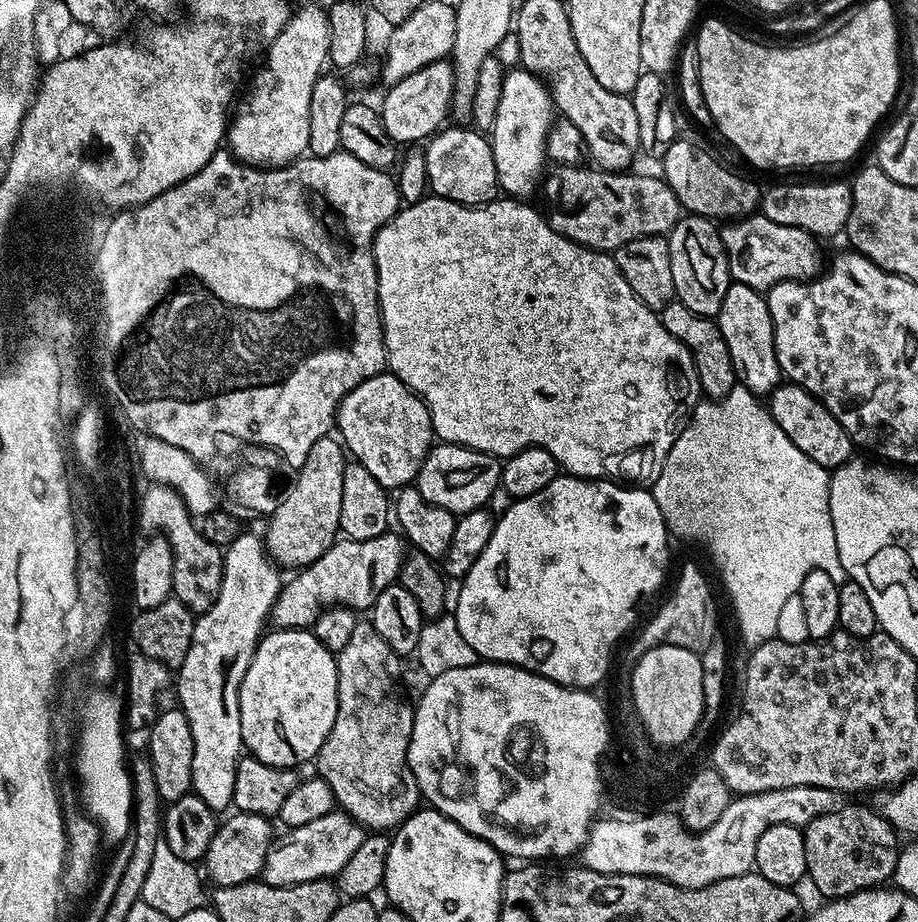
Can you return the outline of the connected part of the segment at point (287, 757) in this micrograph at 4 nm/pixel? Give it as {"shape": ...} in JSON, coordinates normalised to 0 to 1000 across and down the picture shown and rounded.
{"shape":[[[306,681],[296,683],[279,700],[272,722],[261,745],[261,778],[266,811],[279,823],[300,833],[321,834],[322,829],[343,825],[351,805],[364,787],[368,774],[368,731],[366,713],[339,683]]]}

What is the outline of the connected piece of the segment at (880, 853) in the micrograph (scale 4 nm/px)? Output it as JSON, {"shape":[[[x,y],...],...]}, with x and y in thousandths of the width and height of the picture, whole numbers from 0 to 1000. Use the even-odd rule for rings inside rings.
{"shape":[[[912,875],[910,881],[887,887],[876,895],[878,950],[898,974],[918,974],[946,963],[958,963],[973,953],[976,944],[977,899],[958,880],[946,876]]]}

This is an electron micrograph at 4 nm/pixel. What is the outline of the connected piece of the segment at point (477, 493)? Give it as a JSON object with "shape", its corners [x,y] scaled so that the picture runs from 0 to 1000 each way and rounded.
{"shape":[[[479,479],[466,489],[453,515],[451,528],[458,533],[460,540],[464,540],[464,544],[481,549],[481,553],[490,553],[493,557],[515,555],[519,551],[528,550],[533,546],[531,542],[542,534],[546,507],[546,500],[533,490]]]}

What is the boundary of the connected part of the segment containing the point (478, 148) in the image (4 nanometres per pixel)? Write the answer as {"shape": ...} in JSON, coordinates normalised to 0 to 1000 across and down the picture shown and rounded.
{"shape":[[[513,137],[485,138],[465,153],[462,170],[469,211],[511,223],[522,223],[541,216],[542,184],[538,180],[536,153],[528,144]]]}

